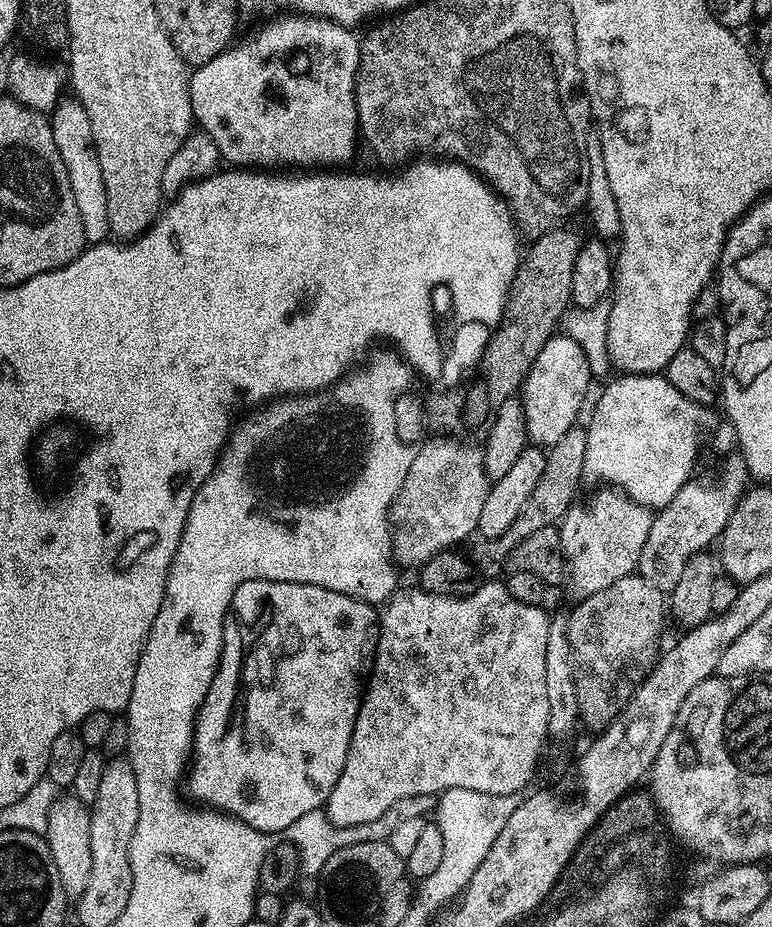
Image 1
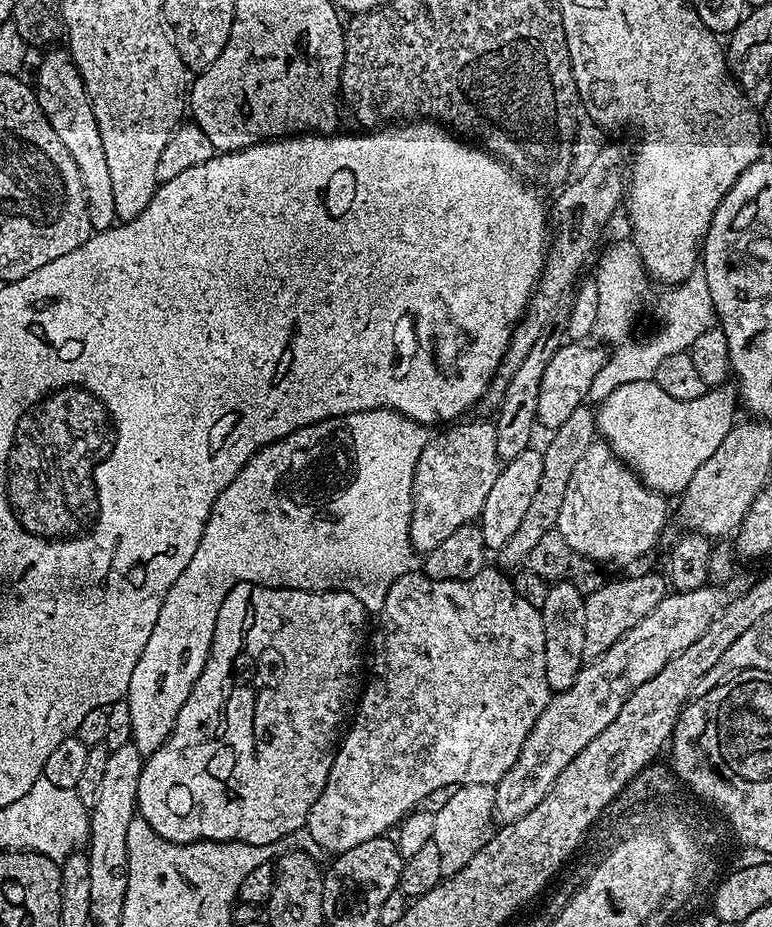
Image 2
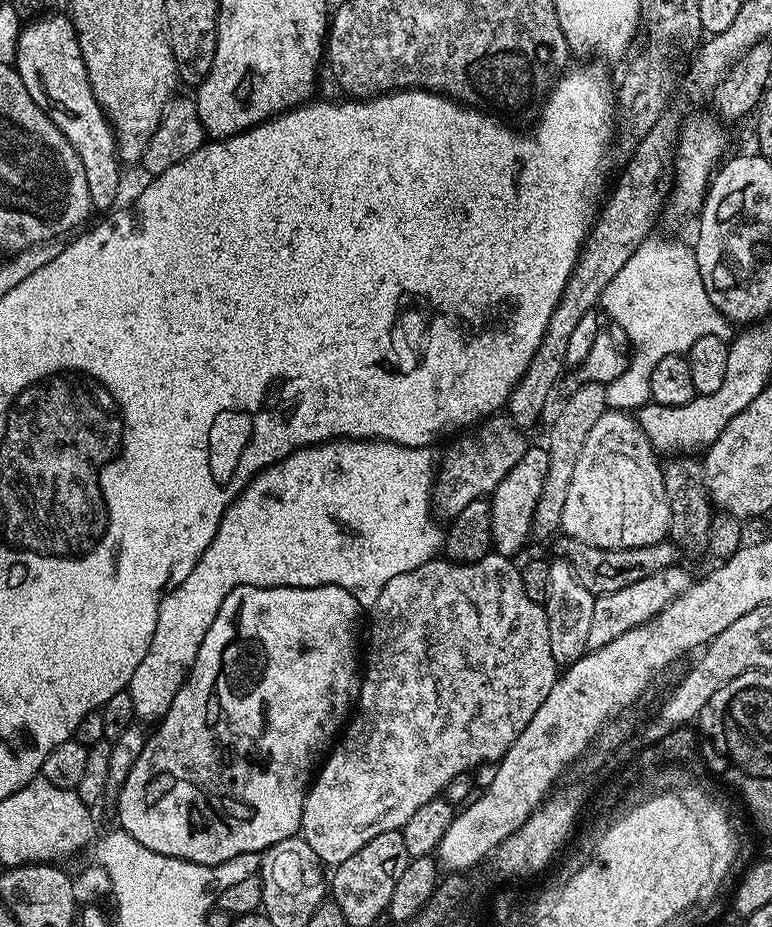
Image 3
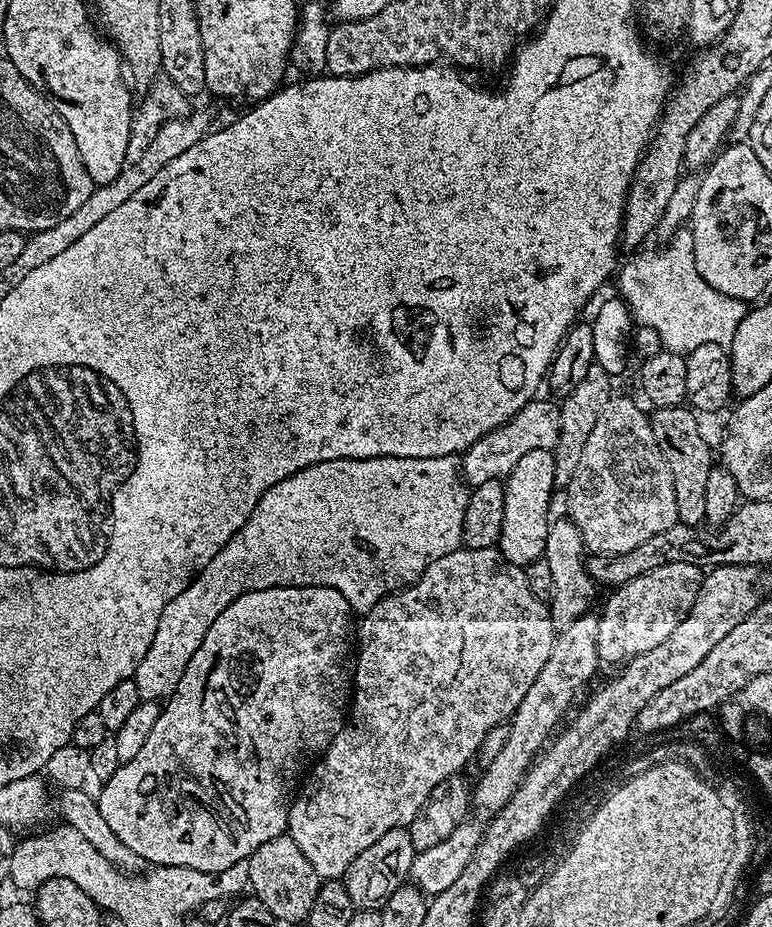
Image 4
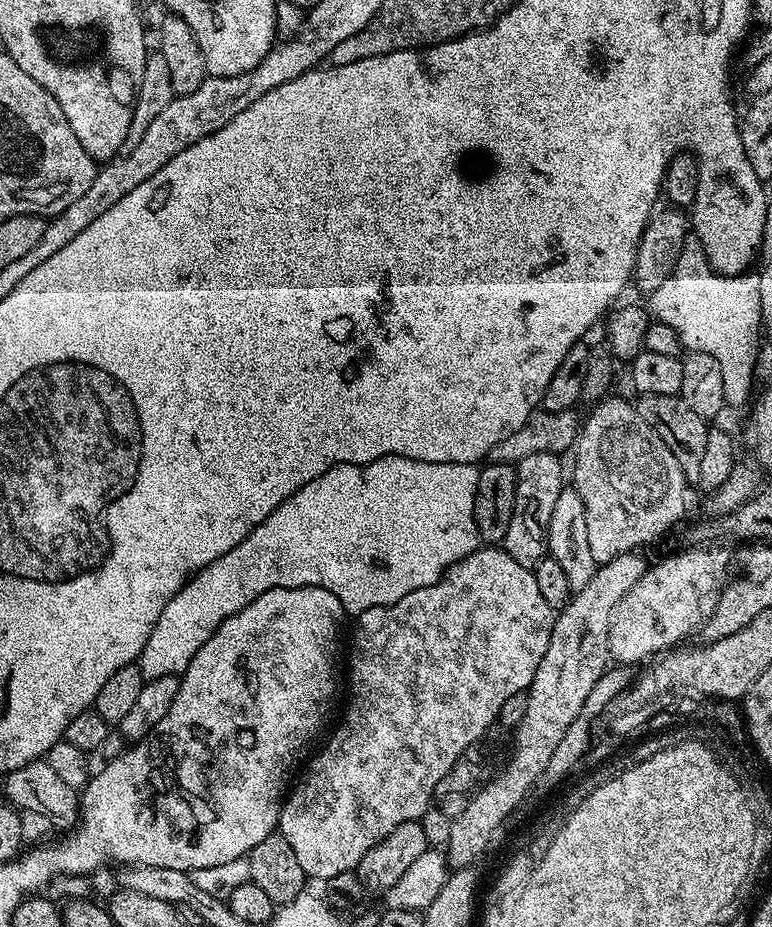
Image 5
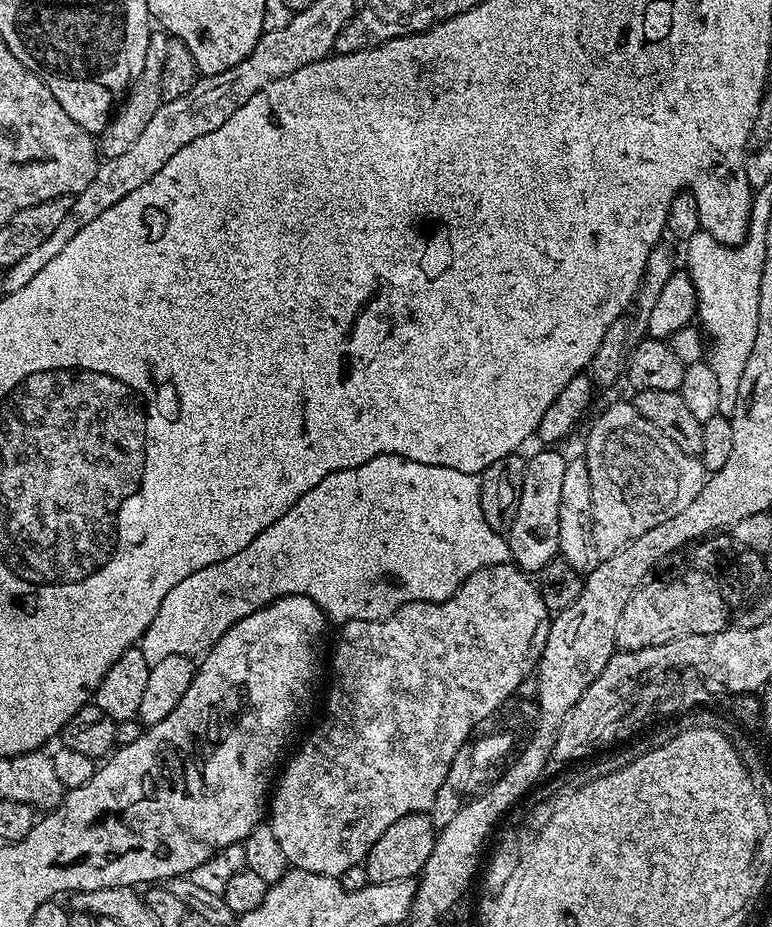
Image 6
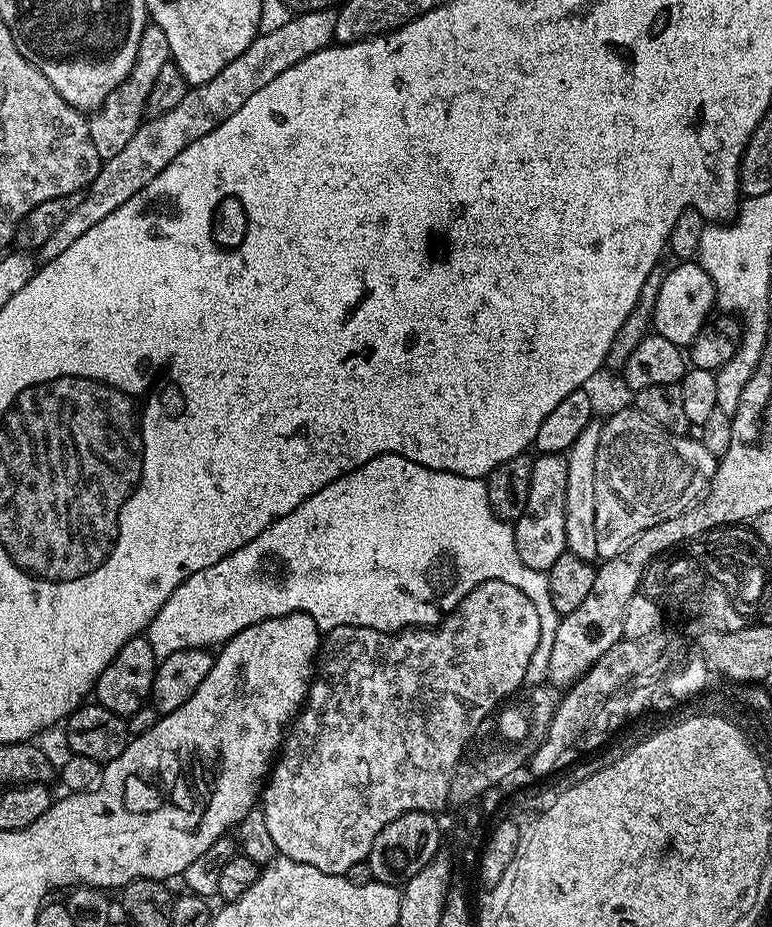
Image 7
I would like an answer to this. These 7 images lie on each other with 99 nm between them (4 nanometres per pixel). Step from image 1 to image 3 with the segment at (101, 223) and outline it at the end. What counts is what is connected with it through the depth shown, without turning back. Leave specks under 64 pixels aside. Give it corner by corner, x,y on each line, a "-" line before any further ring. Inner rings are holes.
56,14
29,19
21,27
14,67
26,90
30,90
30,98
42,106
54,126
62,130
66,142
74,146
82,162
82,170
86,170
86,186
90,190
92,207
97,213
104,214
117,203
116,195
120,192
122,164
116,155
118,141
112,133
108,116
94,98
71,19
64,14
52,15

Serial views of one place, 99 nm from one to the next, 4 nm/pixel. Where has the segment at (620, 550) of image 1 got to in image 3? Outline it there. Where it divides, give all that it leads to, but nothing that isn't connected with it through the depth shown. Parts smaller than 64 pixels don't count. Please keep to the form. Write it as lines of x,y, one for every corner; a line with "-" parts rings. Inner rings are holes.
606,410
582,445
574,475
570,478
570,491
566,494
566,506
560,523
563,535
573,536
578,542
586,542
599,548
637,548
650,546
665,539
670,530
670,502
664,485
661,457
652,447
650,438
642,430
639,419
624,410

